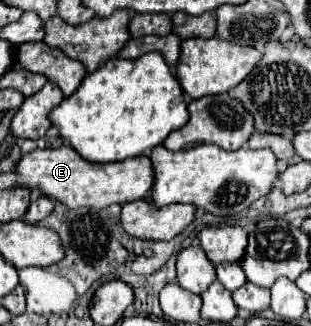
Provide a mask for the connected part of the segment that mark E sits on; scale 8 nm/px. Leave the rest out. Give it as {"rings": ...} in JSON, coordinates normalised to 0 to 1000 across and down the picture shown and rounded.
{"rings":[[[199,442],[174,460],[103,460],[77,472],[51,509],[51,564],[64,577],[109,583],[122,577],[141,601],[199,620],[219,638],[347,638],[354,626],[405,626],[418,613],[469,607],[482,595],[482,485],[405,485],[405,497],[305,503],[264,497],[225,448]]]}

